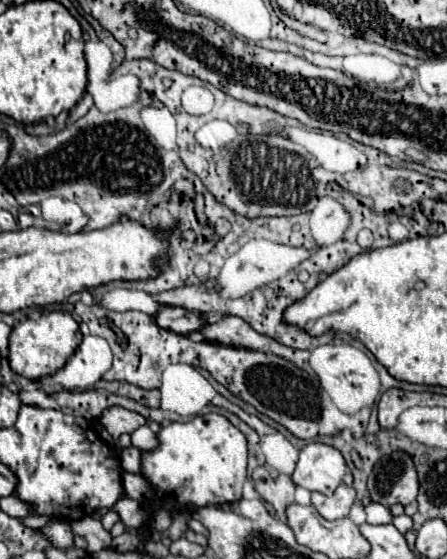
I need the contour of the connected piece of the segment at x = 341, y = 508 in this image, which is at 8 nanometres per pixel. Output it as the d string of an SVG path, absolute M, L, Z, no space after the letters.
M338 485L338 489L326 497L322 493L312 493L312 505L324 519L342 519L348 515L352 503L356 499L354 487L348 485Z

